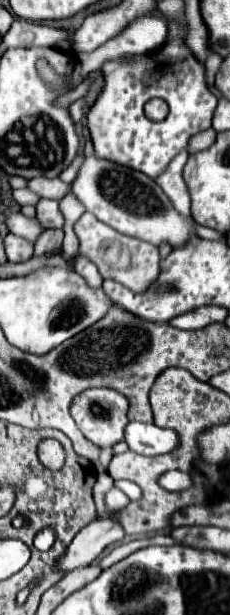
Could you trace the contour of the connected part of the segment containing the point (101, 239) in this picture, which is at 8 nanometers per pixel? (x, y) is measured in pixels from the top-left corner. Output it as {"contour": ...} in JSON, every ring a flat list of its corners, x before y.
{"contour":[[88,211,76,221,74,233,78,235,78,241,80,241,78,257,90,259,98,267,98,271,104,279,118,281,118,283,126,285,128,289,132,289,134,293,144,293,158,279,160,255,158,255,156,245,150,245,146,241,138,241,134,237,122,235,116,229,112,229,110,225,98,221]]}

